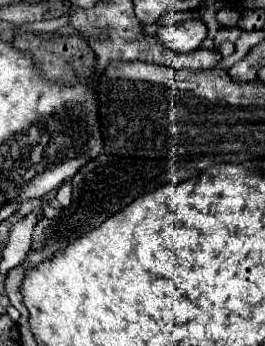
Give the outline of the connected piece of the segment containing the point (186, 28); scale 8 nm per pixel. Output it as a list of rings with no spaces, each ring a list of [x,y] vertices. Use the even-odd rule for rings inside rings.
[[[188,19],[170,27],[160,27],[156,35],[168,49],[188,53],[200,47],[200,43],[208,35],[208,27],[202,19]]]

